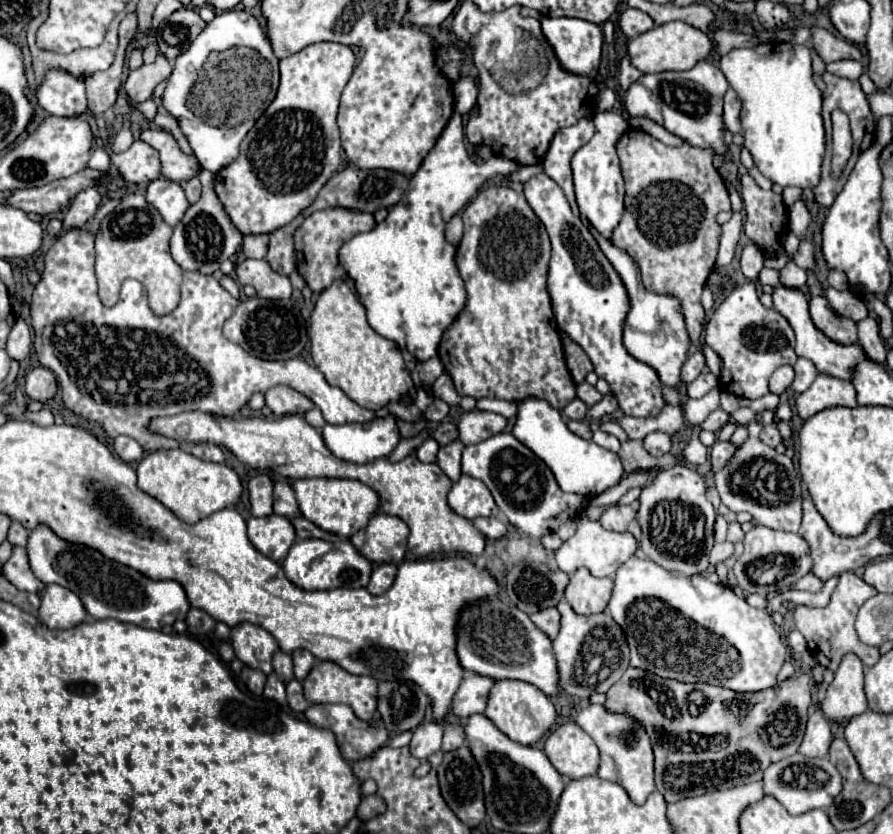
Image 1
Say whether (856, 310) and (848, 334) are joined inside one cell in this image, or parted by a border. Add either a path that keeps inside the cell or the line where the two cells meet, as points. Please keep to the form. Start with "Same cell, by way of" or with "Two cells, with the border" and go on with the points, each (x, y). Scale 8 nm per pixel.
Two cells, with the border (822, 293), (827, 297), (827, 300), (829, 300), (831, 306), (841, 316), (856, 321)

